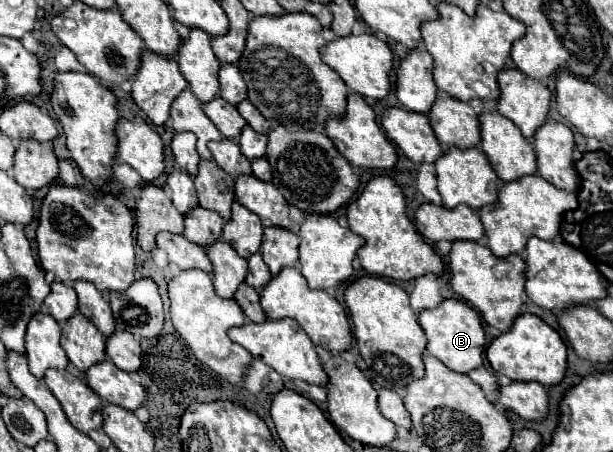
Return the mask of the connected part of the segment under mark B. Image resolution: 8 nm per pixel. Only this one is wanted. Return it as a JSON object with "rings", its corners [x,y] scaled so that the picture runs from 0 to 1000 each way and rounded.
{"rings":[[[726,662],[716,679],[684,692],[684,715],[697,741],[697,781],[723,799],[736,821],[765,825],[788,808],[791,728],[781,692],[749,662]]]}

